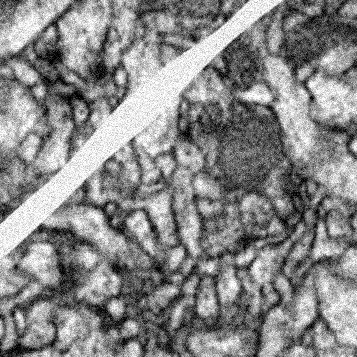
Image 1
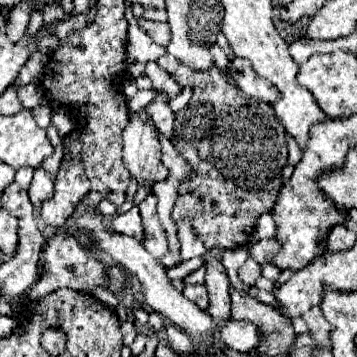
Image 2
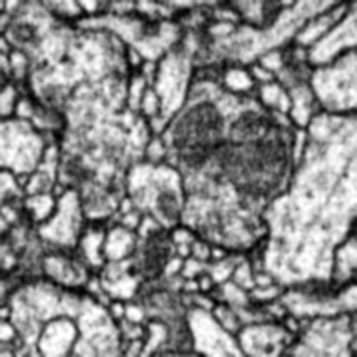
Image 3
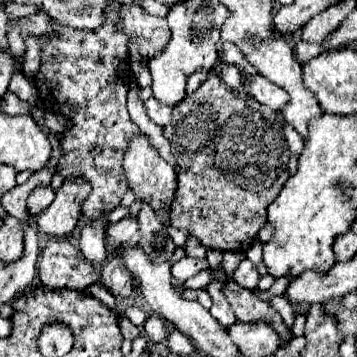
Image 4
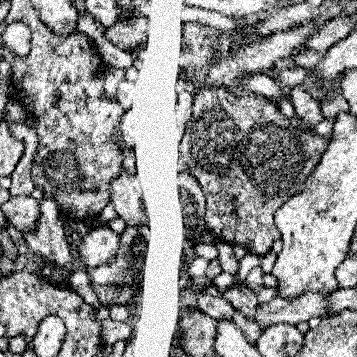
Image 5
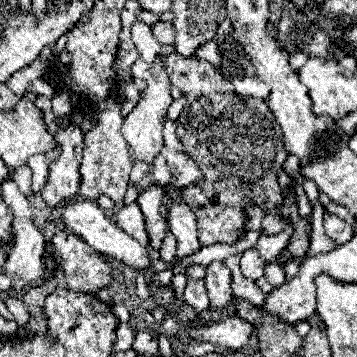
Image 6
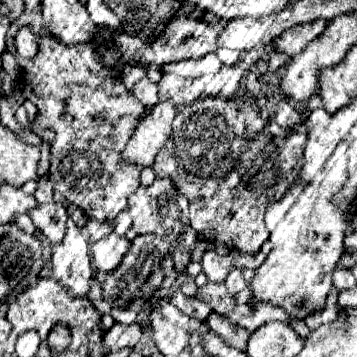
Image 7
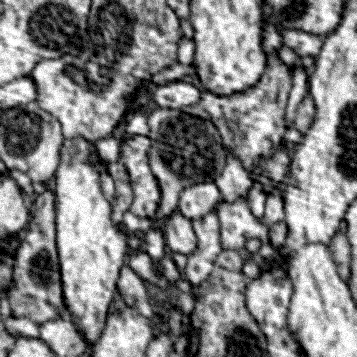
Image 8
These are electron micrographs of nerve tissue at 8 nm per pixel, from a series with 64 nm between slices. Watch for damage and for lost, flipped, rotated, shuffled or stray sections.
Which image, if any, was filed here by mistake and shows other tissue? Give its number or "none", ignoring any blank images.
8

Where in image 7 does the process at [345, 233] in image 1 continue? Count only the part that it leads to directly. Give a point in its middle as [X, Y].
[344, 281]

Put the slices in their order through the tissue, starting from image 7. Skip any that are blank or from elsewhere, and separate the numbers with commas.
7, 5, 3, 4, 2, 6, 1

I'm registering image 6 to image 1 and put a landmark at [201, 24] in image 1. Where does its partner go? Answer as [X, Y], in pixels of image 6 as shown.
[207, 31]

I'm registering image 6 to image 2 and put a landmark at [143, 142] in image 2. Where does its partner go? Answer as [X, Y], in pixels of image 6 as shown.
[143, 142]

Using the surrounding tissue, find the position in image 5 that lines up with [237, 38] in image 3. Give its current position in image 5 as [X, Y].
[245, 39]

